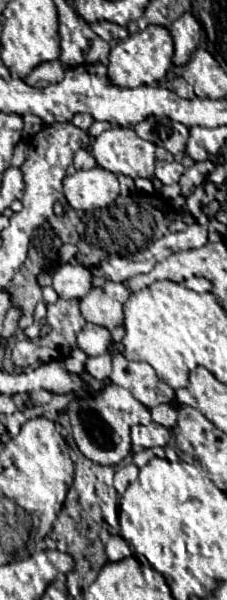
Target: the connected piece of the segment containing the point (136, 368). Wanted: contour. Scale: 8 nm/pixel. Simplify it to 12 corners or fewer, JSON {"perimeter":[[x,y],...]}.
{"perimeter":[[112,351],[110,381],[148,409],[176,393],[148,363]]}

